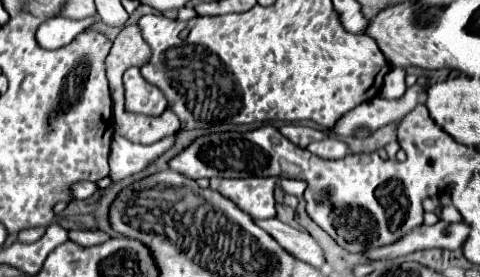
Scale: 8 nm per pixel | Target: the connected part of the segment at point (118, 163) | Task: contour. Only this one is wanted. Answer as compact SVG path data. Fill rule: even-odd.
M170 134L154 144L142 146L128 142L122 136L114 136L112 150L110 150L110 176L112 180L122 180L126 176L138 174L144 168L148 168L156 158L160 158L166 150L170 150L176 142L176 134Z

